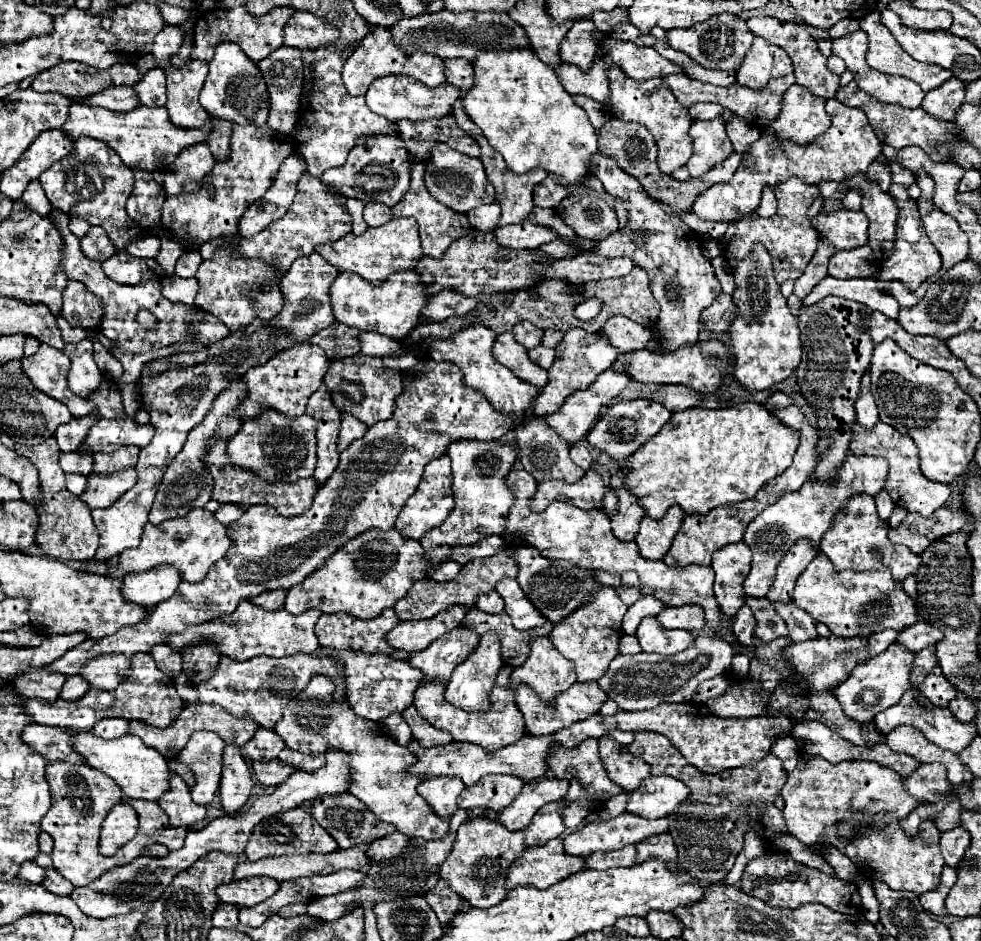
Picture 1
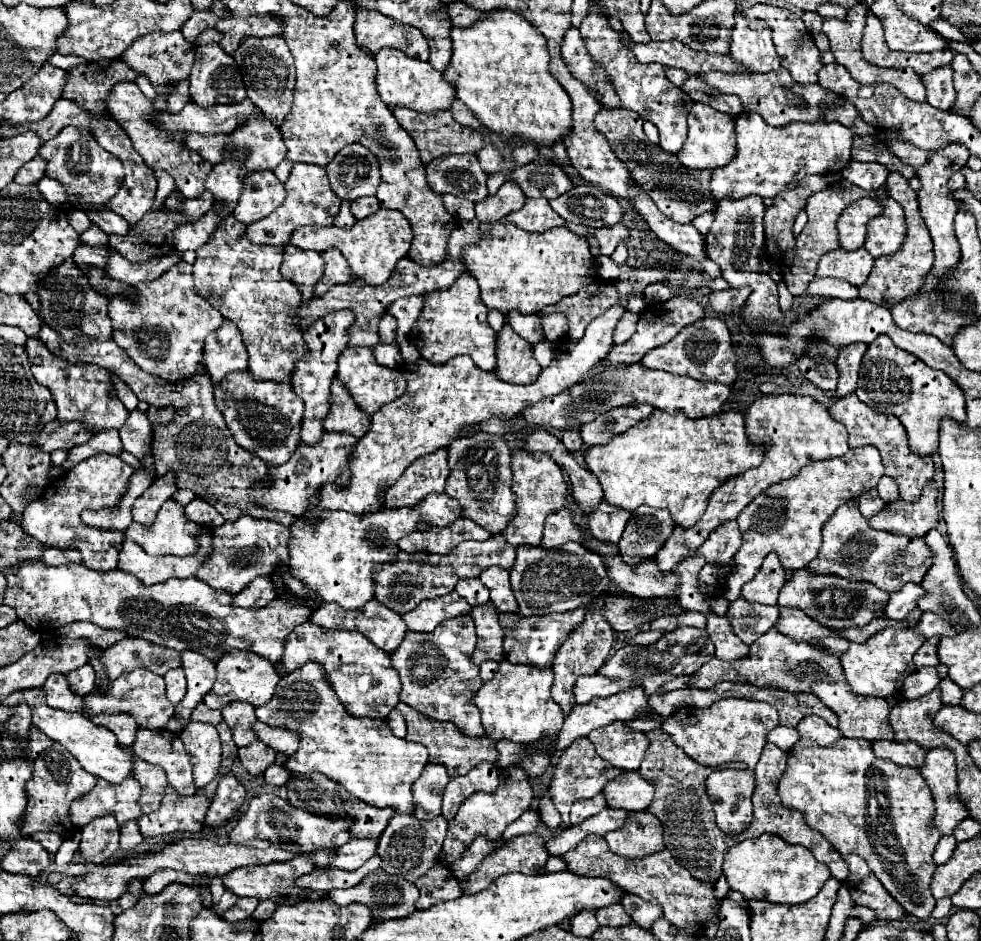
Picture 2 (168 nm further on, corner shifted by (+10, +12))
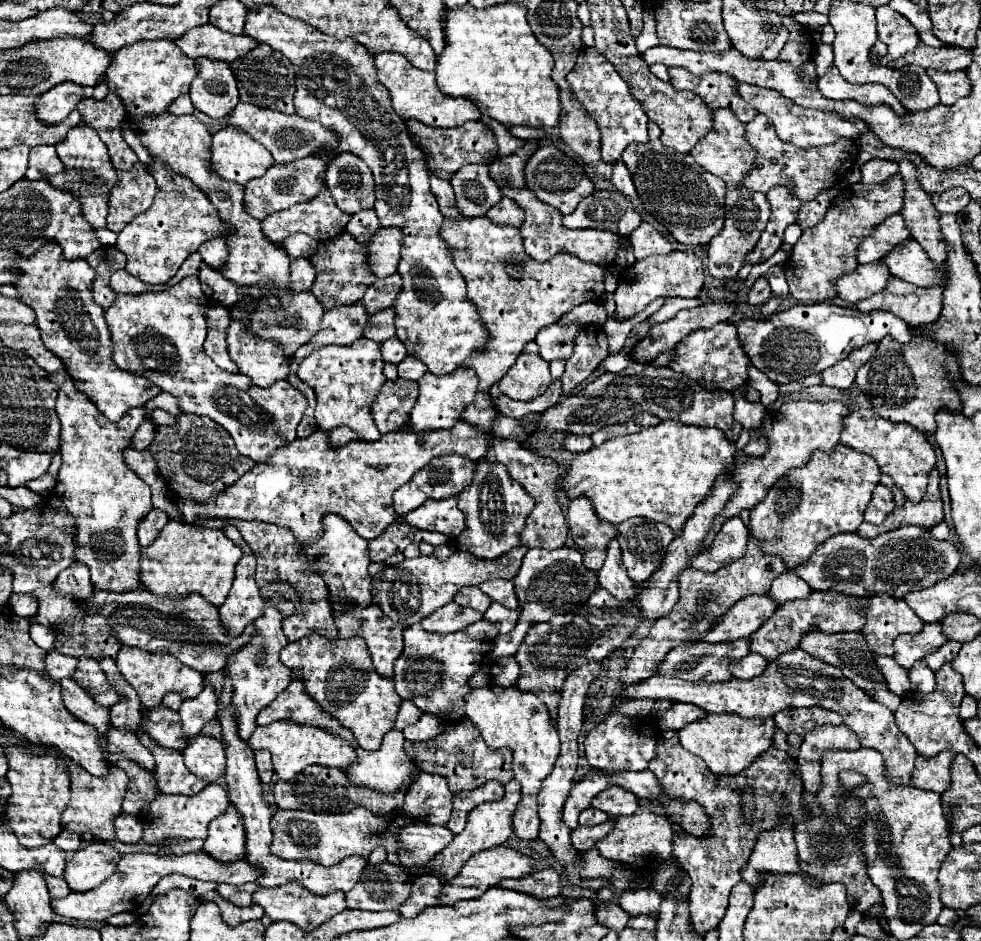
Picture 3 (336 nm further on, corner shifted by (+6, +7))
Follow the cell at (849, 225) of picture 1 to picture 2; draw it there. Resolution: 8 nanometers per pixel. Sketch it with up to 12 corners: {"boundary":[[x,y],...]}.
{"boundary":[[871,198],[843,210],[837,222],[841,248],[861,248],[867,222],[881,214]]}

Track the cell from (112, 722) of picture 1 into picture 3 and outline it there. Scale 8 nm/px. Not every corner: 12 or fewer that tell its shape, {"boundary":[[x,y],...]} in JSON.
{"boundary":[[109,729],[107,751],[155,773],[155,759],[127,729]]}

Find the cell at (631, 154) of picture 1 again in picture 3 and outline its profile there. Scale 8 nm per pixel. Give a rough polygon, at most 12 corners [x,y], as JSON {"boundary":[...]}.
{"boundary":[[659,139],[631,145],[643,209],[679,243],[725,223],[725,183]]}

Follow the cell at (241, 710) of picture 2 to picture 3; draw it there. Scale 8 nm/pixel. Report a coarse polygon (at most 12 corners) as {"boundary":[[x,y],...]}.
{"boundary":[[289,583],[261,589],[255,635],[227,657],[239,735],[291,683],[279,653],[287,645],[273,595],[297,597]]}

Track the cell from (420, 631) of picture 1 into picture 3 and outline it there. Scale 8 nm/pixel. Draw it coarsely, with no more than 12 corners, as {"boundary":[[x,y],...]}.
{"boundary":[[447,603],[423,619],[429,633],[455,633],[483,613]]}

